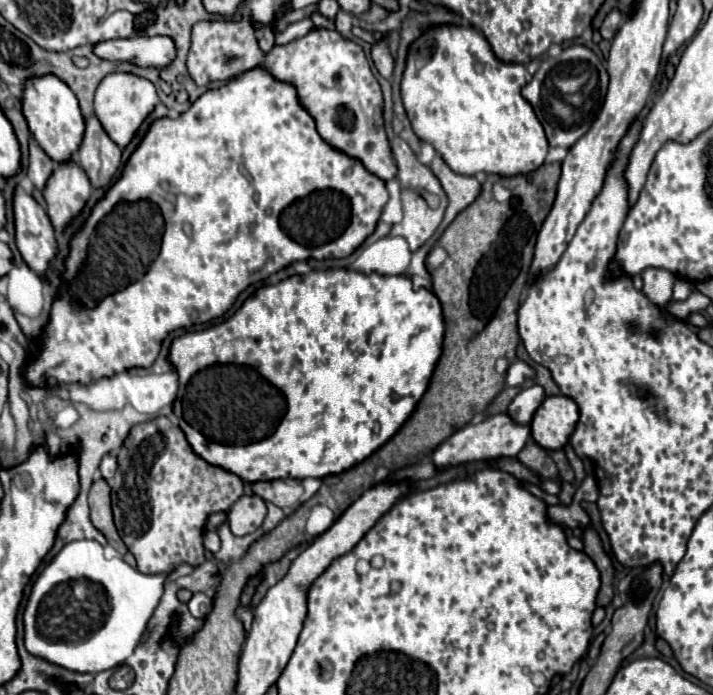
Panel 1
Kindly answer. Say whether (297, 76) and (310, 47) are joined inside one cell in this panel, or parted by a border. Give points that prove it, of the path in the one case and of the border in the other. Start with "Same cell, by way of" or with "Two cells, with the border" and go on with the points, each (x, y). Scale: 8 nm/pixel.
Same cell, by way of (302, 62)

